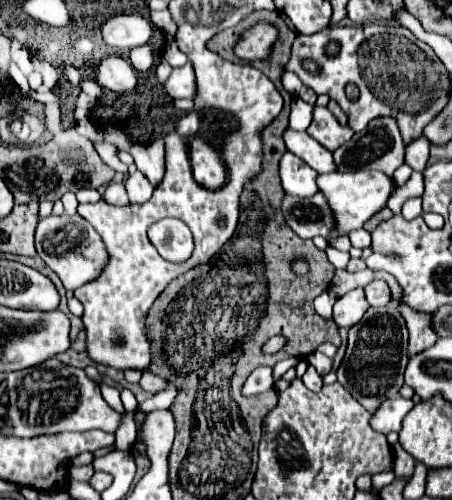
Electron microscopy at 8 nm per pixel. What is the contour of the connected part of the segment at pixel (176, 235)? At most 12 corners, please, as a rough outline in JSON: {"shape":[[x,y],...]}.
{"shape":[[164,218],[148,230],[158,254],[184,262],[194,250],[190,228]]}

